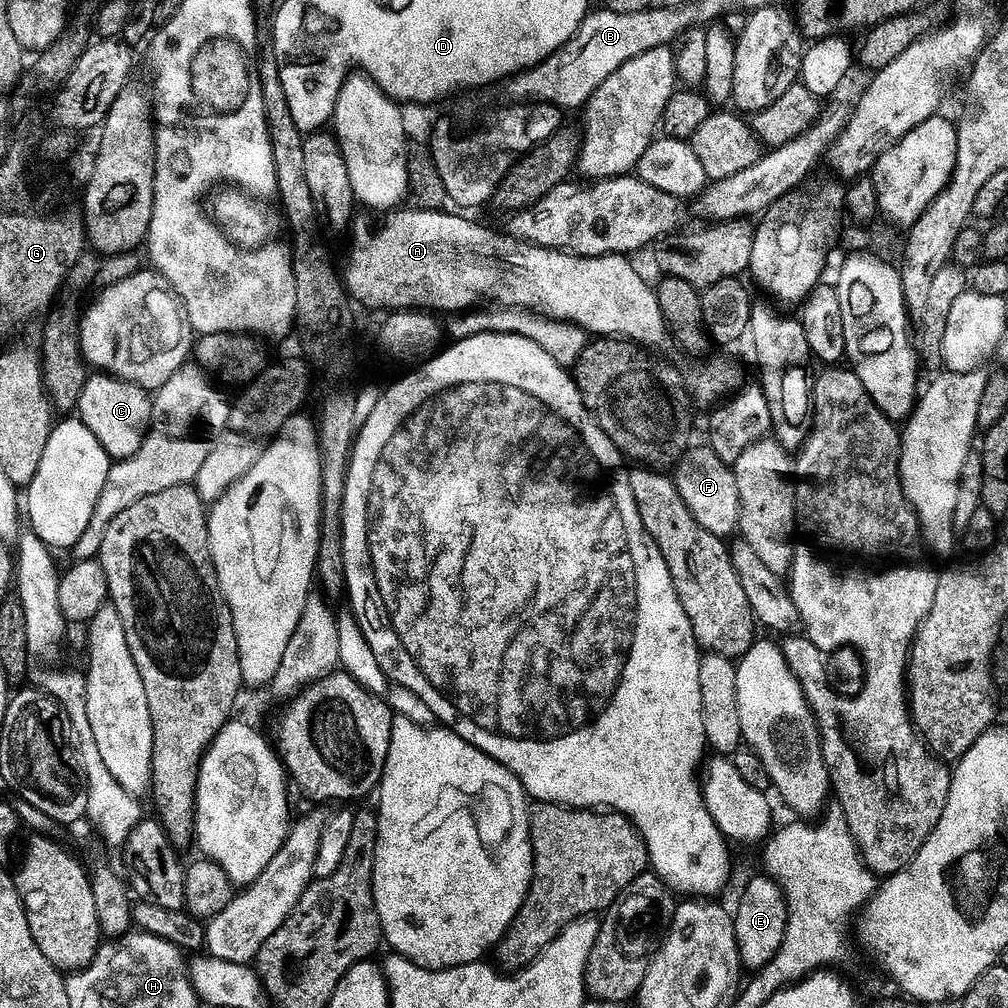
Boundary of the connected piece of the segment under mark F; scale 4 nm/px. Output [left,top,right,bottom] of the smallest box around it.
[672,444,741,539]

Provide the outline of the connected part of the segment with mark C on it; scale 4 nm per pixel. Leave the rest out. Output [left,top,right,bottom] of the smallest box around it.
[78,374,153,462]

